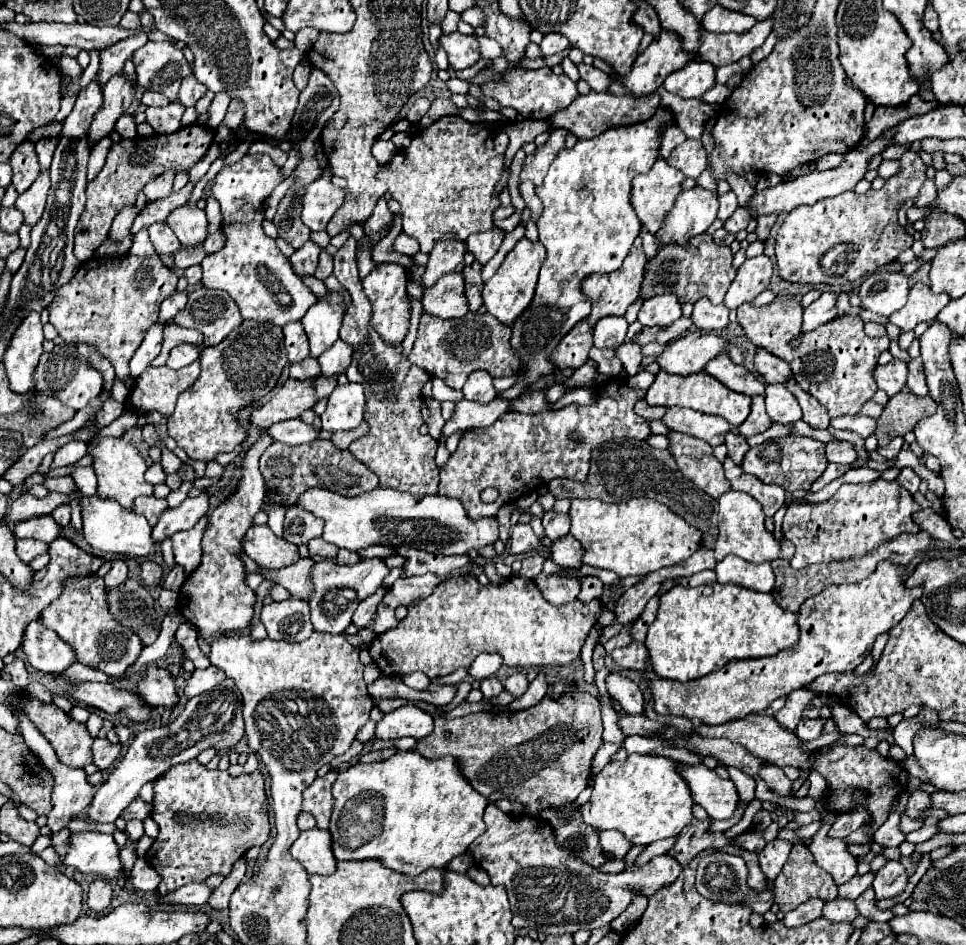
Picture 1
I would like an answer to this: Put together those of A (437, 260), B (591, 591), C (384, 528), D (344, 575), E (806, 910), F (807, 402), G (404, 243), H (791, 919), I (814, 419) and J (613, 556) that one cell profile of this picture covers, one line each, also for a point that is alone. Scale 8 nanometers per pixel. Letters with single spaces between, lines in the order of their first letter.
A
B
C
D
E H
F I
G
J

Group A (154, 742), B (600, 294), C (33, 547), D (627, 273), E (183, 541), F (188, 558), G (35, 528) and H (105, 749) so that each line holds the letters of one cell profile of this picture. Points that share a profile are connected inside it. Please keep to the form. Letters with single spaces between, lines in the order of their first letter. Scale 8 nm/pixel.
A
B D
C
E F
G
H

